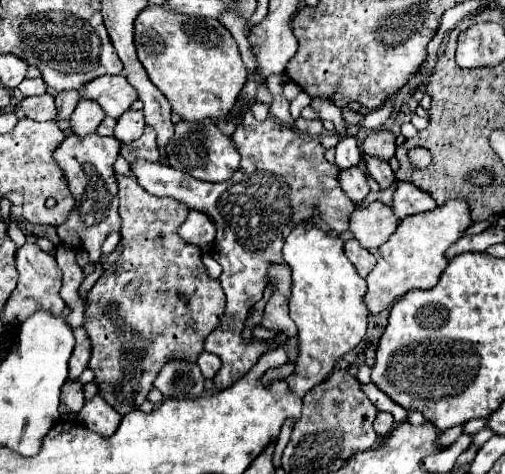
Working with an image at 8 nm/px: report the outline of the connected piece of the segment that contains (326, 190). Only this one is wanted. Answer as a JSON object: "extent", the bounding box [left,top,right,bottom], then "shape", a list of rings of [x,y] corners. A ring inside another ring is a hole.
{"extent":[130,109,356,389],"shape":[[[248,109],[244,111],[242,125],[232,133],[232,141],[242,161],[232,179],[226,183],[200,183],[198,179],[190,177],[190,173],[170,169],[159,161],[138,159],[130,165],[142,189],[158,197],[174,197],[188,209],[206,213],[208,217],[212,217],[218,229],[212,257],[222,265],[220,285],[226,295],[226,313],[220,325],[204,339],[204,349],[208,353],[216,353],[222,359],[222,369],[214,377],[216,387],[222,389],[242,379],[256,365],[262,353],[274,349],[274,345],[266,345],[262,341],[246,343],[242,341],[240,333],[244,329],[248,311],[262,299],[262,291],[268,285],[268,269],[272,265],[288,267],[282,257],[286,237],[296,225],[308,221],[314,215],[316,207],[322,221],[328,223],[330,229],[344,233],[348,231],[350,215],[356,209],[356,205],[340,189],[338,165],[326,161],[324,147],[318,139],[306,141],[290,127],[280,125],[272,117],[268,117],[266,121],[258,121]]]}

